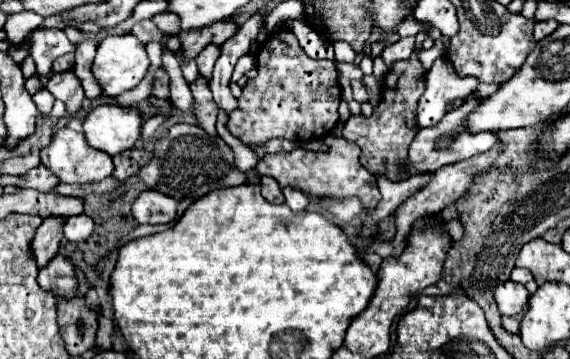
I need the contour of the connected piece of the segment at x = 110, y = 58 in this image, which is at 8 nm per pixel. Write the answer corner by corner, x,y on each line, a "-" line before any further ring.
107,36
99,46
97,46
97,56
93,62
93,74
97,82
101,84
103,92
107,96
119,96
121,92
127,92
135,88
147,74
151,62
145,50
145,44
139,42
135,36

